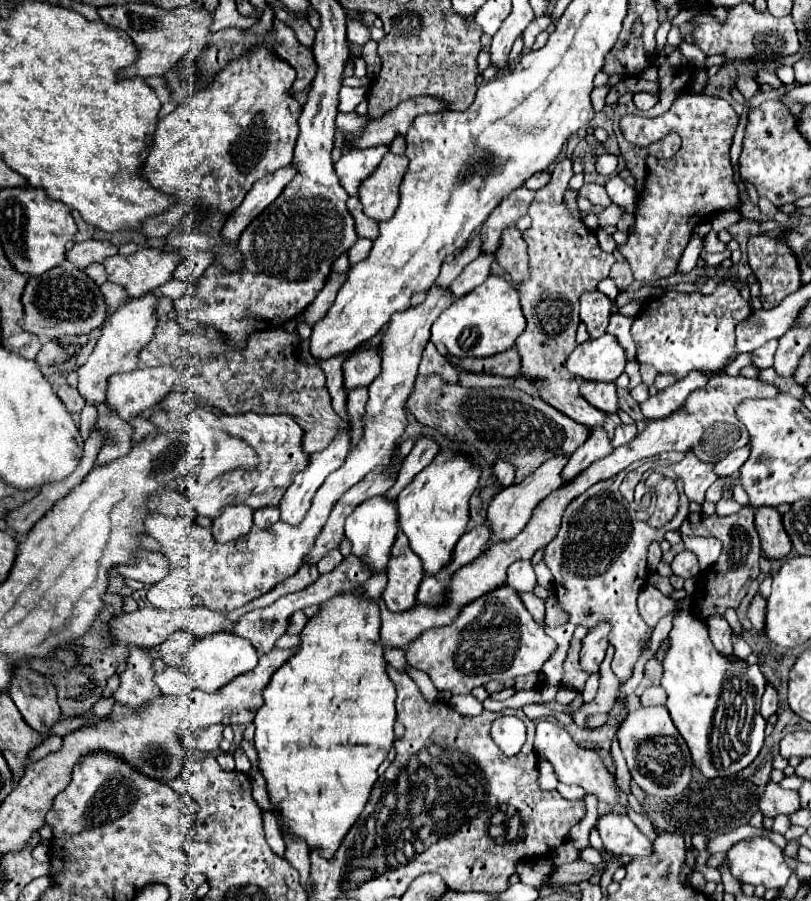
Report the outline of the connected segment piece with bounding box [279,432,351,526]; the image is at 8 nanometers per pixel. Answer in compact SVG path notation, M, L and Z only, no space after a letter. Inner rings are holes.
M341 432L331 446L325 450L319 450L311 454L309 466L295 476L293 484L285 492L279 510L281 510L281 520L291 526L299 526L301 518L305 518L305 510L309 510L309 502L313 500L313 494L321 488L321 482L345 462L347 452L349 452L349 434Z

